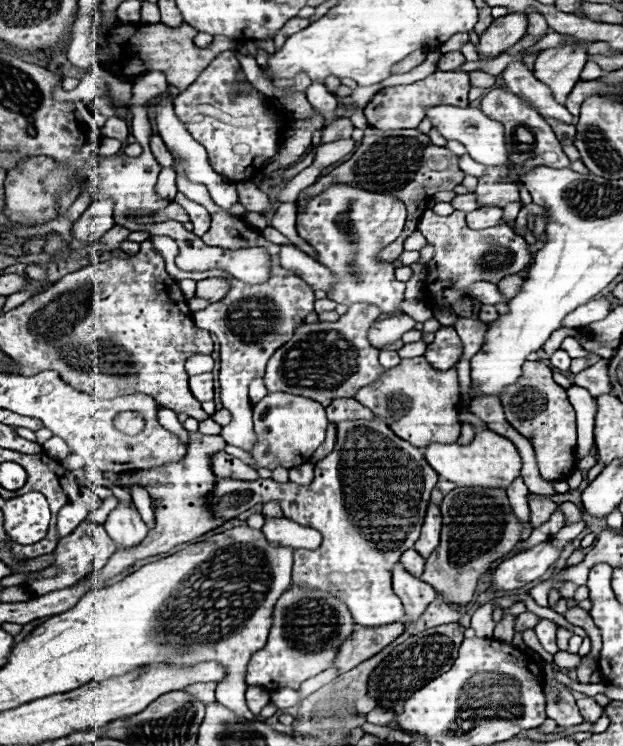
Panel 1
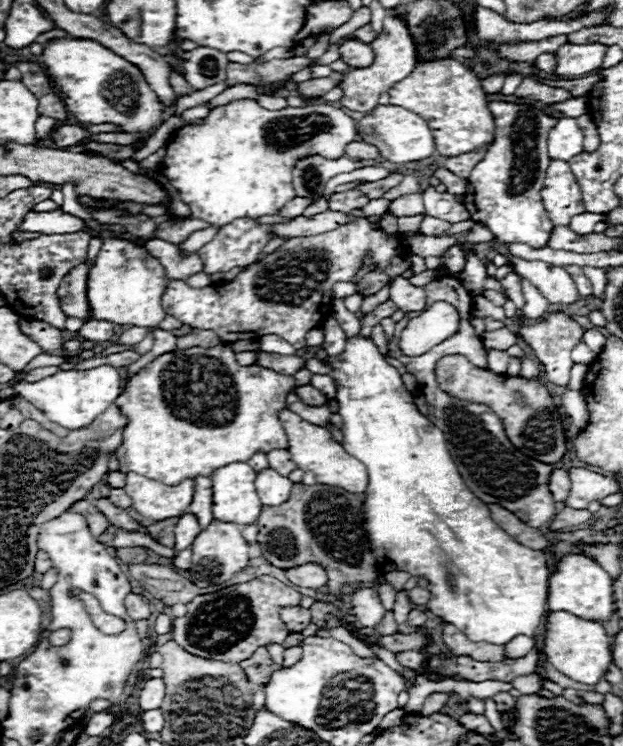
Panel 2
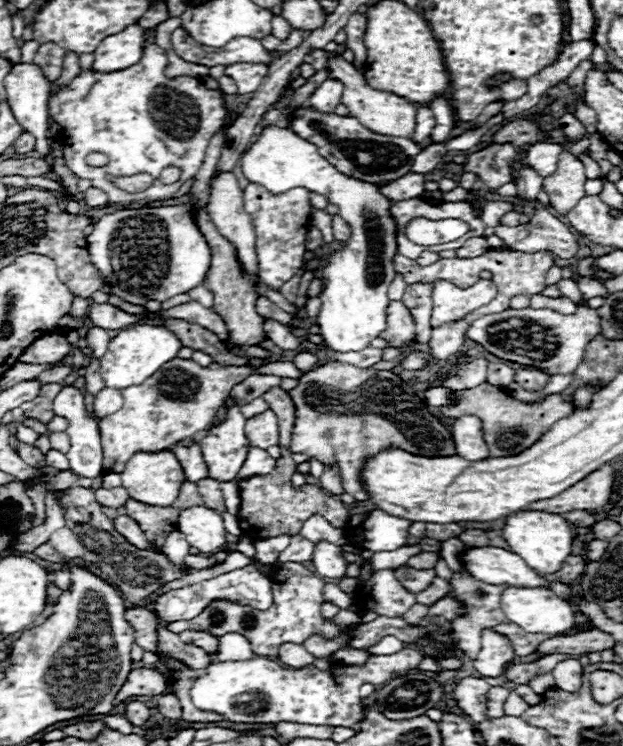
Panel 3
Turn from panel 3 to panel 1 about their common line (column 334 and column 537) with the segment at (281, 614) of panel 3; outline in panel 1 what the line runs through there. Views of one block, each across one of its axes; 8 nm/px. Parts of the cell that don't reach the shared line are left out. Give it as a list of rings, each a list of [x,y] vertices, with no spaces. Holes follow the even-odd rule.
[[[540,620],[534,630],[536,630],[540,644],[544,646],[546,652],[550,652],[550,654],[560,652],[558,646],[556,646],[556,624],[552,620]]]

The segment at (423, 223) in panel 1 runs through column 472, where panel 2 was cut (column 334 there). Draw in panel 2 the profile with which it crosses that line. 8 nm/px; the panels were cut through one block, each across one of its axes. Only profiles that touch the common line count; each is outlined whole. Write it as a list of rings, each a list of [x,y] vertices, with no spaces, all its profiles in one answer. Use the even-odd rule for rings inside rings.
[[[354,220],[352,224],[344,224],[344,228],[336,228],[332,232],[324,232],[320,236],[304,236],[304,238],[290,238],[286,244],[282,244],[272,254],[264,256],[264,260],[252,264],[252,268],[242,270],[232,282],[224,284],[212,284],[206,288],[192,288],[182,280],[170,280],[164,296],[162,296],[162,308],[166,314],[178,318],[182,324],[188,324],[192,328],[200,330],[212,330],[222,340],[228,338],[228,334],[236,334],[242,340],[258,340],[268,334],[276,334],[290,342],[296,350],[306,346],[306,332],[316,328],[330,312],[332,296],[328,296],[332,284],[336,282],[350,282],[358,270],[362,268],[364,256],[370,252],[372,262],[378,264],[376,270],[384,270],[392,258],[402,256],[406,252],[406,244],[398,234],[386,234],[382,228],[372,228],[370,222]]]

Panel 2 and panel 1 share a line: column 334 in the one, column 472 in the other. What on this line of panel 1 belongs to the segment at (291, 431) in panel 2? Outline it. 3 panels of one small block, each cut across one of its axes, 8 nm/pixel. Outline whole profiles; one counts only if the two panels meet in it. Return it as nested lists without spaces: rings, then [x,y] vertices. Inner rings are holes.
[[[480,430],[476,432],[472,444],[468,446],[458,446],[454,444],[428,444],[424,458],[428,464],[438,472],[440,478],[454,482],[456,486],[486,486],[486,488],[508,488],[522,470],[522,458],[516,450],[516,446],[492,432],[492,430]]]

